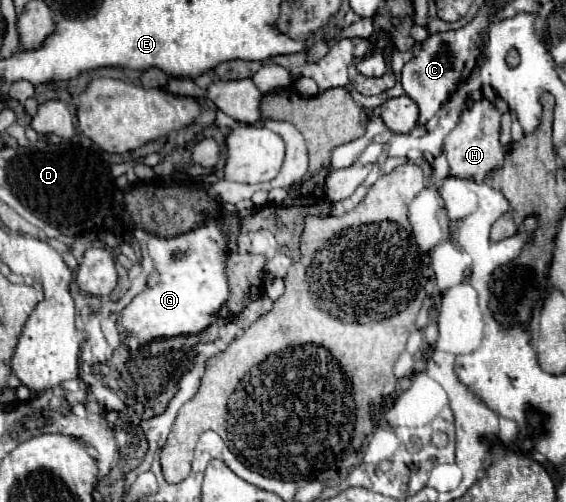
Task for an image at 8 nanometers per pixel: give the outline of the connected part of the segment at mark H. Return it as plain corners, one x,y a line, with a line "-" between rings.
490,103
488,109
484,111
480,119
480,131
478,133
464,133
464,121
458,123
450,135
444,139
444,155
450,163
450,175
460,177
460,179
474,179
474,181
484,181
486,175
502,165
504,161
504,151
500,145
500,113
498,109

